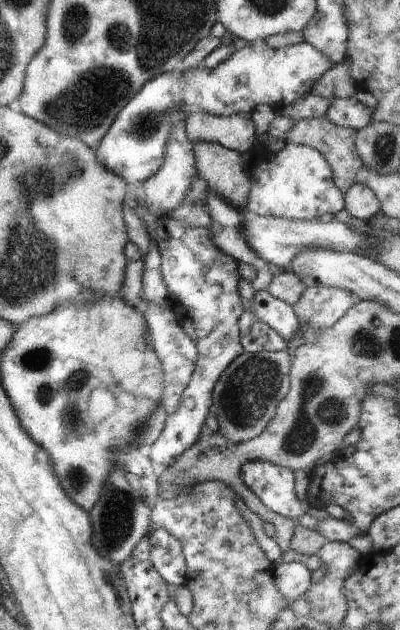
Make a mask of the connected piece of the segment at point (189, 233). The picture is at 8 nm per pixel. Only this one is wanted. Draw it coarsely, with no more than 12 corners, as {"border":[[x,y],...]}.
{"border":[[209,229],[151,233],[168,306],[195,342],[192,380],[149,458],[201,438],[214,387],[244,352],[238,263]]}

